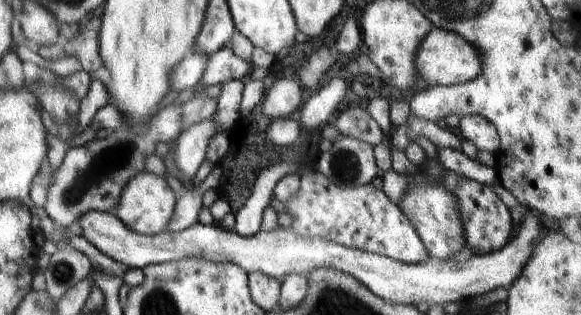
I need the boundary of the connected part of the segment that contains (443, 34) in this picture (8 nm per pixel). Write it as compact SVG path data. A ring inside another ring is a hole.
M436 27L422 39L422 45L418 45L418 51L414 55L414 65L418 67L418 73L422 75L428 86L463 84L480 73L481 55L474 43L464 40L457 33Z

